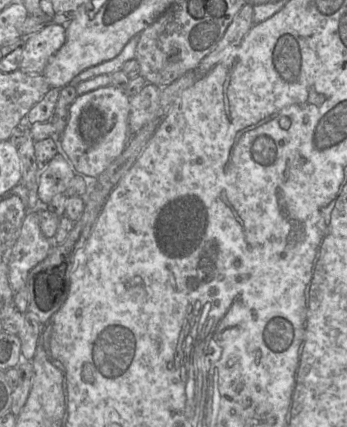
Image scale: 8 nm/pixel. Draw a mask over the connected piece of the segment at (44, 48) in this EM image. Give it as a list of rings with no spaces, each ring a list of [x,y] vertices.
[[[47,24],[39,32],[24,37],[24,50],[19,69],[27,74],[42,74],[49,60],[66,40],[66,25]]]

